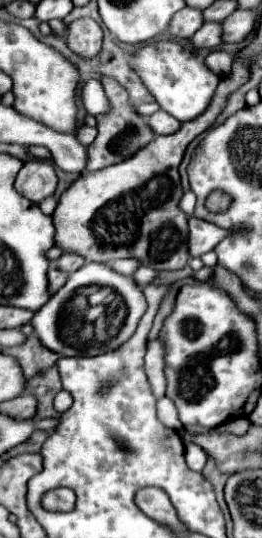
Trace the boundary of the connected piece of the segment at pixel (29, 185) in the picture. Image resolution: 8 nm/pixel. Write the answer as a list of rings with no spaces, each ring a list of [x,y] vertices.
[[[30,159],[24,163],[24,167],[16,177],[16,191],[34,203],[40,203],[44,197],[52,195],[56,189],[56,183],[52,187],[40,187],[40,185],[48,185],[52,177],[56,177],[56,173],[50,163],[42,159]]]

